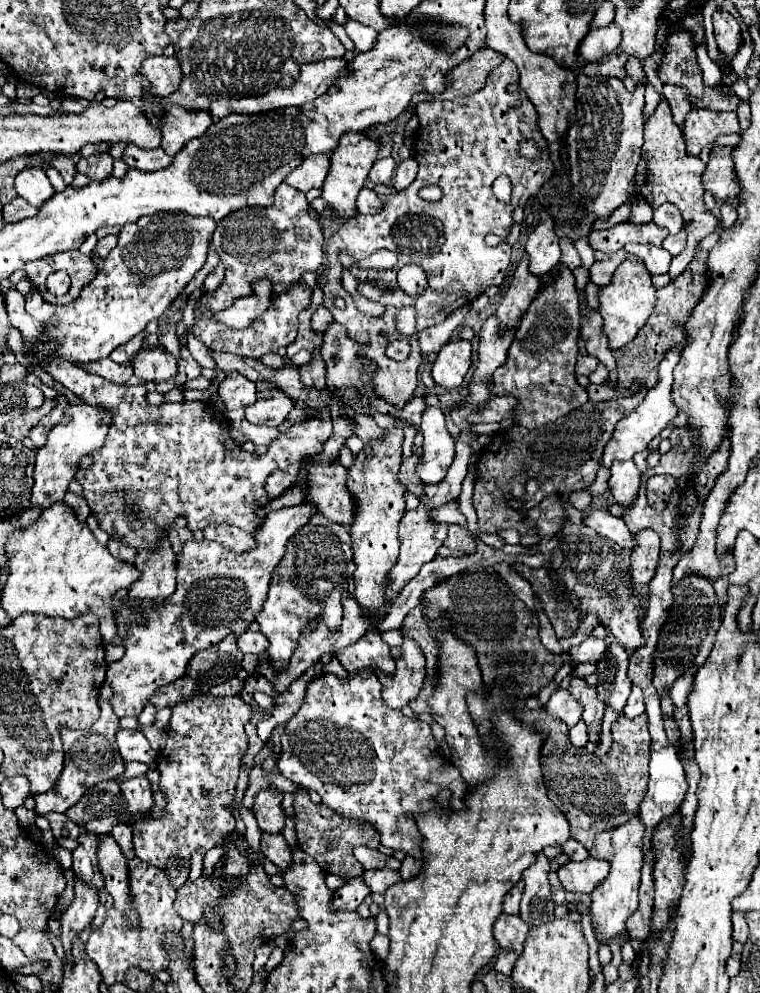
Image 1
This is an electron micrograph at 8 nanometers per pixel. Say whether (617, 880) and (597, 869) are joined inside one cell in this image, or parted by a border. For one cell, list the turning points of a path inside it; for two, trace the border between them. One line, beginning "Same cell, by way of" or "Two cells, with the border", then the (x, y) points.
Two cells, with the border (590, 855), (593, 858), (607, 861), (608, 865), (610, 865), (609, 875), (600, 886), (593, 890), (591, 895)

